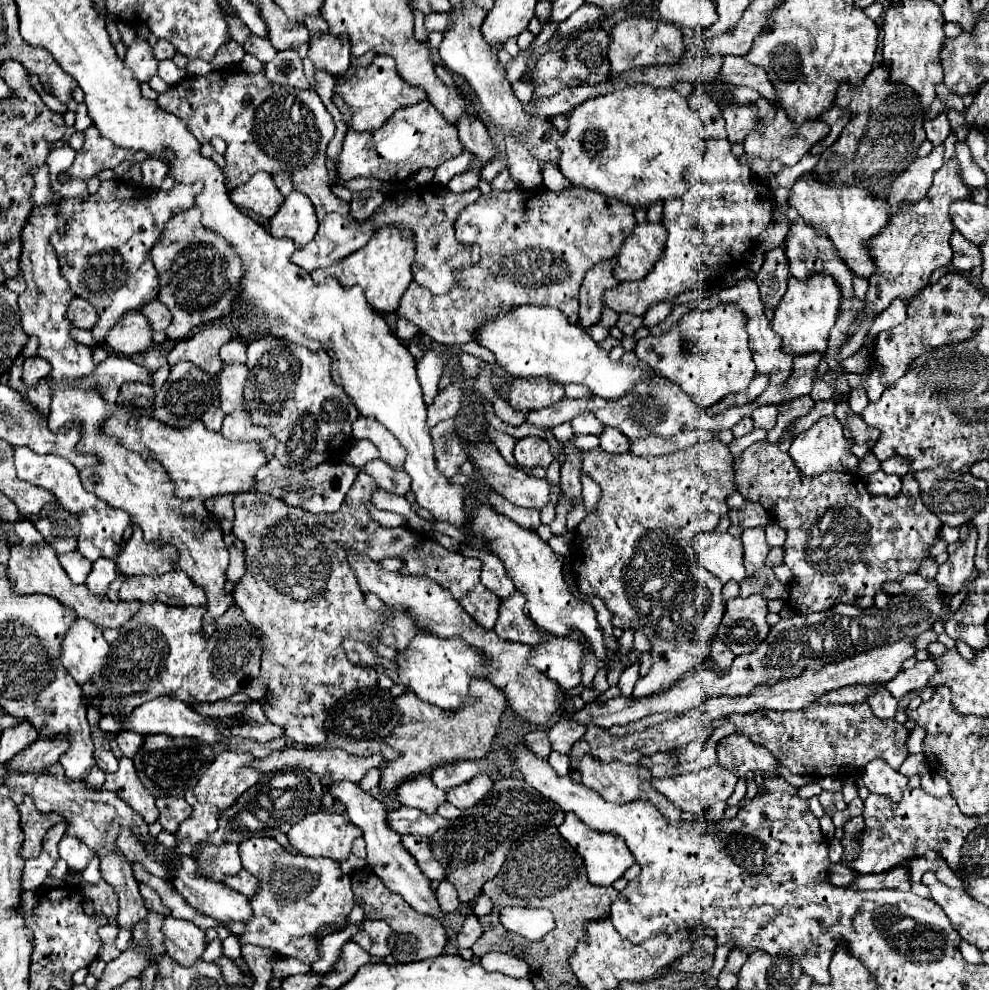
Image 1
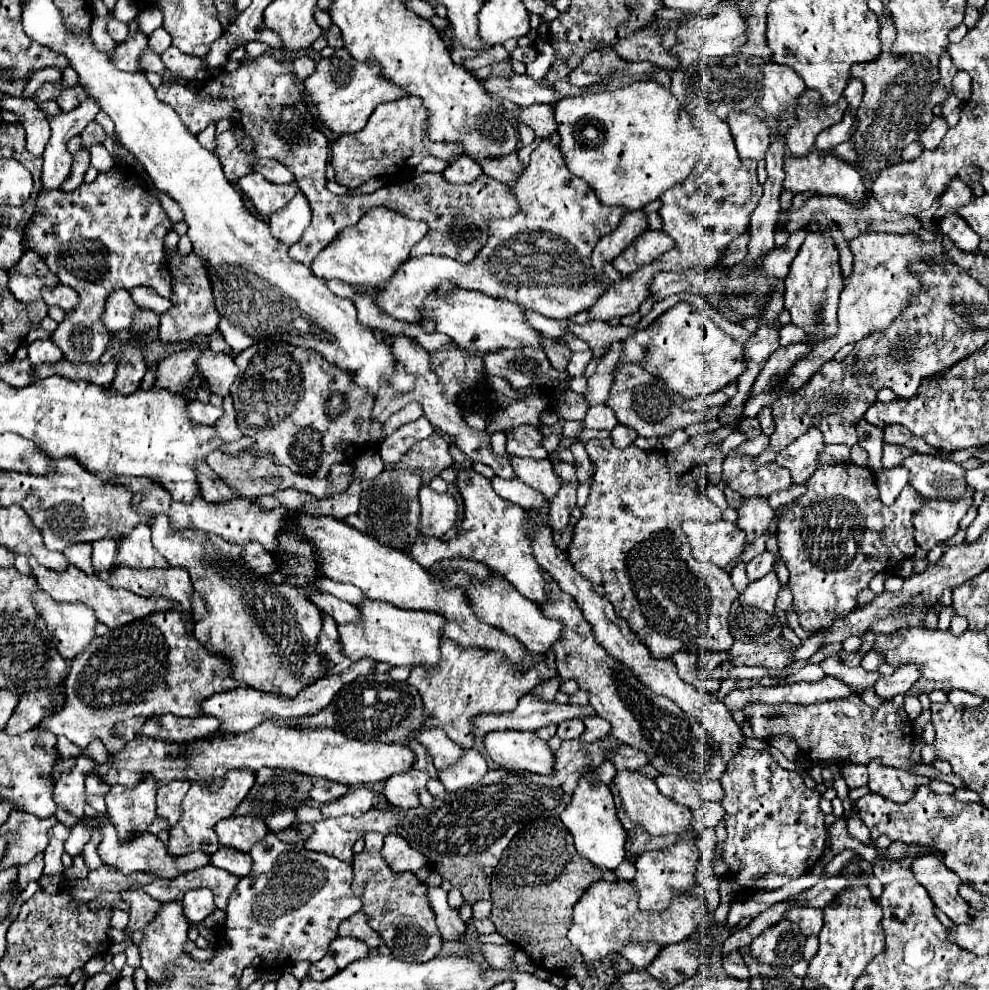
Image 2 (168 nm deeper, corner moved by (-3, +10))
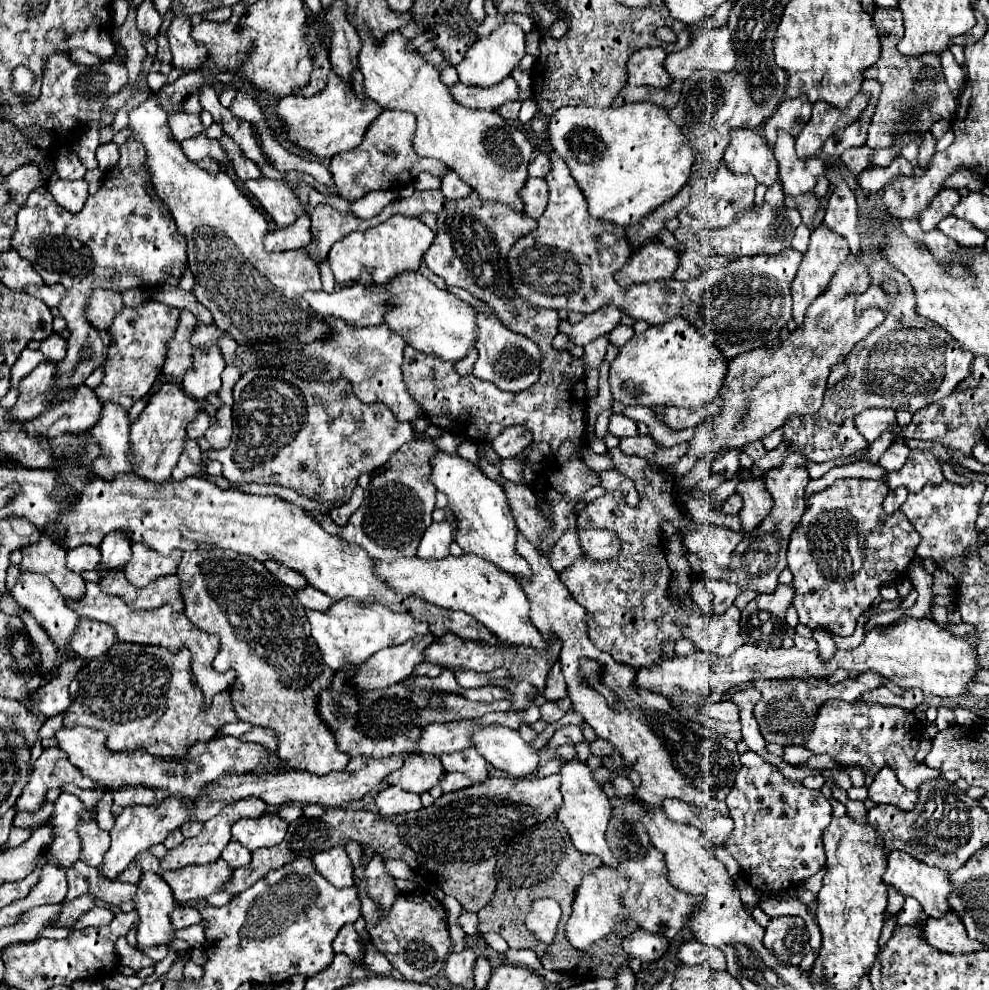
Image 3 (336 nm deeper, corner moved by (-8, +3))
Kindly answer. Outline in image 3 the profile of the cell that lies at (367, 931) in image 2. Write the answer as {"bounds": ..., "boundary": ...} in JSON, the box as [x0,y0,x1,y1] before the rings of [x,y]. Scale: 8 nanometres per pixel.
{"bounds":[333,923,363,959],"boundary":[[[351,923],[343,925],[341,931],[337,933],[335,941],[333,941],[333,953],[343,953],[347,957],[361,959],[363,957],[363,949],[357,943],[357,937],[359,937],[359,933],[355,931],[355,927]]]}

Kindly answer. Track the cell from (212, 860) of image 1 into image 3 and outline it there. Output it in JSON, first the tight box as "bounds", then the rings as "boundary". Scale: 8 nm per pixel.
{"bounds":[233,813,289,851],"boundary":[[[265,813],[257,819],[241,819],[233,825],[233,839],[237,839],[249,851],[259,847],[277,845],[285,833],[289,823],[281,819],[277,813]]]}

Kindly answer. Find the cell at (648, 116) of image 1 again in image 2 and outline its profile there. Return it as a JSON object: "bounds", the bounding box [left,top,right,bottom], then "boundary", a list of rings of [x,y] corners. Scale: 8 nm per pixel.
{"bounds":[554,80,700,210],"boundary":[[[652,80],[632,82],[616,90],[562,98],[554,106],[554,118],[562,138],[560,152],[568,164],[568,170],[584,178],[608,206],[624,206],[628,210],[644,208],[648,202],[658,200],[664,190],[684,182],[698,160],[700,144],[694,140],[690,116],[680,108],[680,102],[668,88]]]}

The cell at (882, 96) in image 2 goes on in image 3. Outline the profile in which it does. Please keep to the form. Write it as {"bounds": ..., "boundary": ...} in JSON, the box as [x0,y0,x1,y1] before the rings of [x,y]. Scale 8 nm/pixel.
{"bounds":[865,9,957,151],"boundary":[[[877,9],[873,13],[873,25],[877,27],[879,39],[881,39],[881,57],[873,67],[865,71],[865,77],[877,79],[883,85],[883,93],[879,97],[879,103],[869,127],[867,145],[873,145],[875,149],[895,147],[895,151],[899,151],[913,137],[929,131],[935,121],[939,119],[951,121],[957,101],[945,83],[939,55],[925,53],[921,57],[903,57],[897,51],[897,43],[904,35],[901,11]]]}

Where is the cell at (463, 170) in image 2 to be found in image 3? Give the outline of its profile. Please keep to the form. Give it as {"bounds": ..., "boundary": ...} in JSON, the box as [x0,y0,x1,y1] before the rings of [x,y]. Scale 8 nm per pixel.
{"bounds":[441,171,471,199],"boundary":[[[449,171],[441,181],[443,181],[441,193],[447,199],[461,199],[461,197],[467,197],[471,193],[469,185],[465,185],[461,179],[457,179],[457,173],[453,173],[453,171]]]}

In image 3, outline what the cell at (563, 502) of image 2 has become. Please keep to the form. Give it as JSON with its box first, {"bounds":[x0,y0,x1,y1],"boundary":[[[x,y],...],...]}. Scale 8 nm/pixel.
{"bounds":[549,531,583,573],"boundary":[[[569,531],[569,533],[565,533],[559,541],[557,541],[557,545],[553,547],[553,551],[551,551],[551,555],[549,555],[549,561],[551,561],[551,567],[557,571],[557,573],[561,573],[561,571],[565,571],[567,567],[571,567],[575,561],[577,561],[577,557],[581,557],[583,553],[581,553],[581,547],[577,545],[577,533],[573,533],[573,531]]]}

